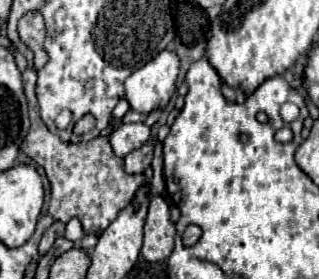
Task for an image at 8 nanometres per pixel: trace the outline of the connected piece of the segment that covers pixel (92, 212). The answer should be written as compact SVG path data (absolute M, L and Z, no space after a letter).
M28 68L22 74L22 78L32 122L30 132L22 142L22 152L28 158L32 158L38 166L42 166L46 178L50 180L48 214L54 220L62 222L68 222L72 216L78 216L88 234L100 234L117 217L117 212L132 200L136 188L144 182L144 176L130 176L124 172L124 162L112 154L108 138L94 138L90 142L70 144L62 142L56 134L52 134L40 118L40 106L34 92L36 72Z

